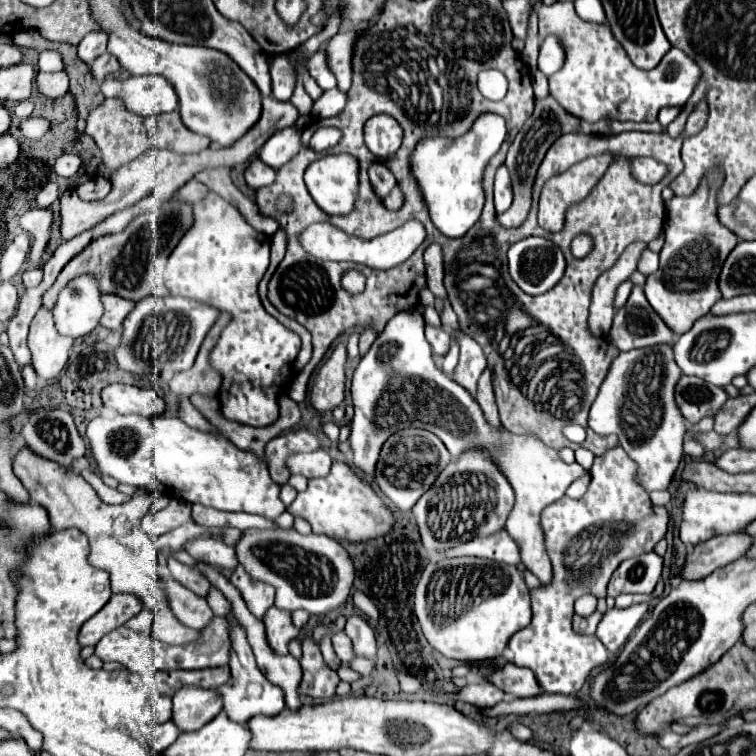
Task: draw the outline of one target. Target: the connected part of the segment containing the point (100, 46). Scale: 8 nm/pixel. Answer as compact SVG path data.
M100 31L100 33L88 33L80 41L80 45L78 45L78 57L86 65L90 65L98 55L102 55L106 51L106 43L108 43L108 39L106 39L104 31Z

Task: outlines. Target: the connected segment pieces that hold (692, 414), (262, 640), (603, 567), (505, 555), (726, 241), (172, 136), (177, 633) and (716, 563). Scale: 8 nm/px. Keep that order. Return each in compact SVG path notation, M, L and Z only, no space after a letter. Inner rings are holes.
M682 375L676 385L676 403L686 421L698 423L704 417L714 417L726 403L728 395L722 387L710 385L700 377Z
M196 563L194 569L198 569L200 573L204 573L204 577L208 577L210 585L214 585L216 589L222 591L222 595L230 601L232 605L232 613L236 613L236 621L240 621L240 625L244 625L244 633L248 633L248 645L252 645L252 653L256 657L256 663L260 667L260 671L264 673L264 677L268 681L272 681L274 685L278 685L284 695L286 695L286 707L290 709L298 709L302 703L300 703L300 695L298 695L298 685L300 685L300 679L302 679L302 669L300 669L300 663L298 659L294 659L292 655L288 657L276 657L276 653L272 653L272 647L268 645L268 639L266 639L266 631L264 631L264 623L262 621L256 621L256 617L252 617L252 613L248 613L248 607L244 605L244 599L240 597L240 593L236 593L236 587L228 581L228 577L224 577L220 571L216 571L212 565L208 563Z
M622 447L610 449L606 455L594 459L590 469L592 481L584 497L562 497L542 511L546 549L554 573L552 585L530 589L532 623L518 631L508 647L514 653L514 663L530 667L546 693L576 695L592 669L608 661L608 651L596 635L578 635L572 631L574 601L582 593L604 597L616 567L624 559L650 553L668 531L668 509L650 503L648 493L636 481L636 472L636 463ZM596 553L598 563L594 563Z
M502 529L490 537L474 537L468 543L462 543L454 549L444 551L444 555L446 557L474 555L474 557L494 559L494 561L502 561L502 563L518 563L518 545Z
M712 167L692 197L672 197L665 202L666 243L660 251L658 271L646 277L644 293L652 309L676 335L686 333L694 321L706 315L710 307L720 299L718 273L726 255L738 243L738 237L720 225L716 217L716 191L722 181L724 171L720 167Z
M104 99L100 107L92 110L86 120L85 133L88 133L102 151L102 161L108 171L116 171L128 161L140 157L150 149L172 147L178 153L200 153L210 147L210 139L186 129L178 113L166 113L158 117L138 117L122 107L116 99Z
M26 447L16 453L12 467L16 477L26 487L30 499L48 509L50 523L56 531L74 527L88 537L88 543L90 543L88 563L110 573L112 593L136 595L142 601L144 609L154 613L154 623L152 623L154 639L168 645L186 645L188 641L196 641L196 637L200 637L200 631L194 631L182 625L174 617L168 595L158 575L158 549L154 547L150 537L140 529L140 521L152 505L152 491L136 489L130 501L122 505L106 505L100 501L96 491L82 477L70 471L64 471L54 461L36 457Z
M742 531L704 541L686 555L684 567L680 569L680 579L698 581L700 577L708 577L708 573L728 565L728 561L740 559L750 545L752 537Z

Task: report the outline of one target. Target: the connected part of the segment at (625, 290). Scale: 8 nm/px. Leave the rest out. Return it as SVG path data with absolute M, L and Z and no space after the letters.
M624 281L624 283L618 287L618 291L616 291L616 301L614 301L616 309L620 309L620 307L626 303L630 291L632 291L632 283L630 283L630 281Z

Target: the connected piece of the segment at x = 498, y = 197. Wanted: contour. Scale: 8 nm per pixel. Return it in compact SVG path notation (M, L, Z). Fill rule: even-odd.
M502 163L496 171L496 183L494 183L494 203L496 211L504 213L512 205L512 181L508 167Z

